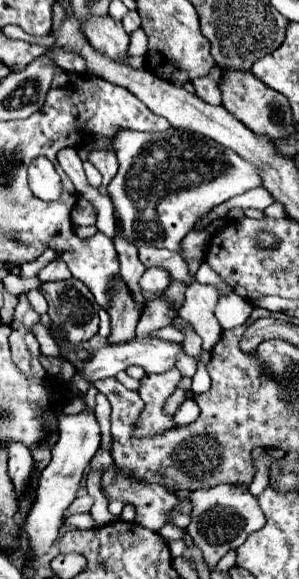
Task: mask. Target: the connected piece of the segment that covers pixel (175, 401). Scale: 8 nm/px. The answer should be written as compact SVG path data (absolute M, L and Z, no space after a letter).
M175 389L175 393L167 399L165 413L167 413L167 415L173 415L173 413L177 411L177 407L179 407L183 401L185 401L185 393L183 393L183 389Z

